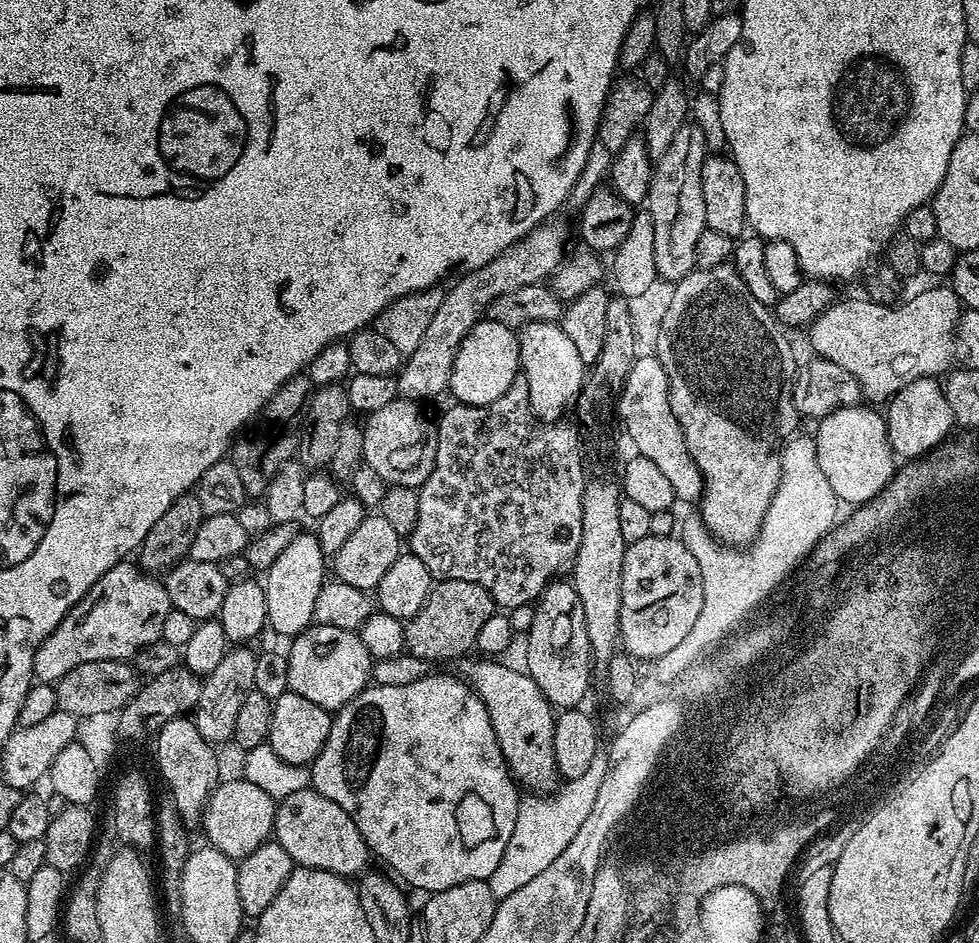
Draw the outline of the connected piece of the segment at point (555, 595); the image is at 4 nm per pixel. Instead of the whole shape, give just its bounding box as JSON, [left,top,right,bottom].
[526,582,594,709]

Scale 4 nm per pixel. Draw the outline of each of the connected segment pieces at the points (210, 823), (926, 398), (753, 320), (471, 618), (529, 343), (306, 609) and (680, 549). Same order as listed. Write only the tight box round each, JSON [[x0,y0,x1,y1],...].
[[202,778,277,862],[886,376,954,461],[654,263,801,546],[405,579,496,664],[519,322,586,422],[262,531,326,638],[620,535,702,662]]

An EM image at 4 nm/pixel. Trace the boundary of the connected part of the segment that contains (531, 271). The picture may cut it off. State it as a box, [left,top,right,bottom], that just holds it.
[398,218,568,402]

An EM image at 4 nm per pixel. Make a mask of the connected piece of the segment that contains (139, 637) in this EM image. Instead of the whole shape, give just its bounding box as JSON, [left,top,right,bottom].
[33,562,172,682]

